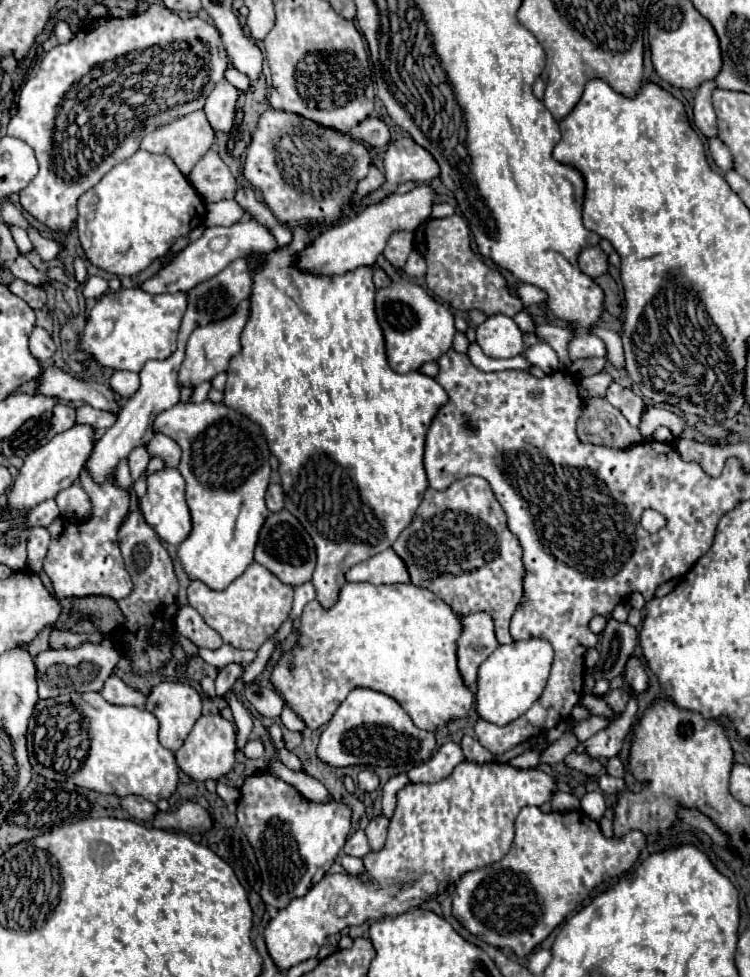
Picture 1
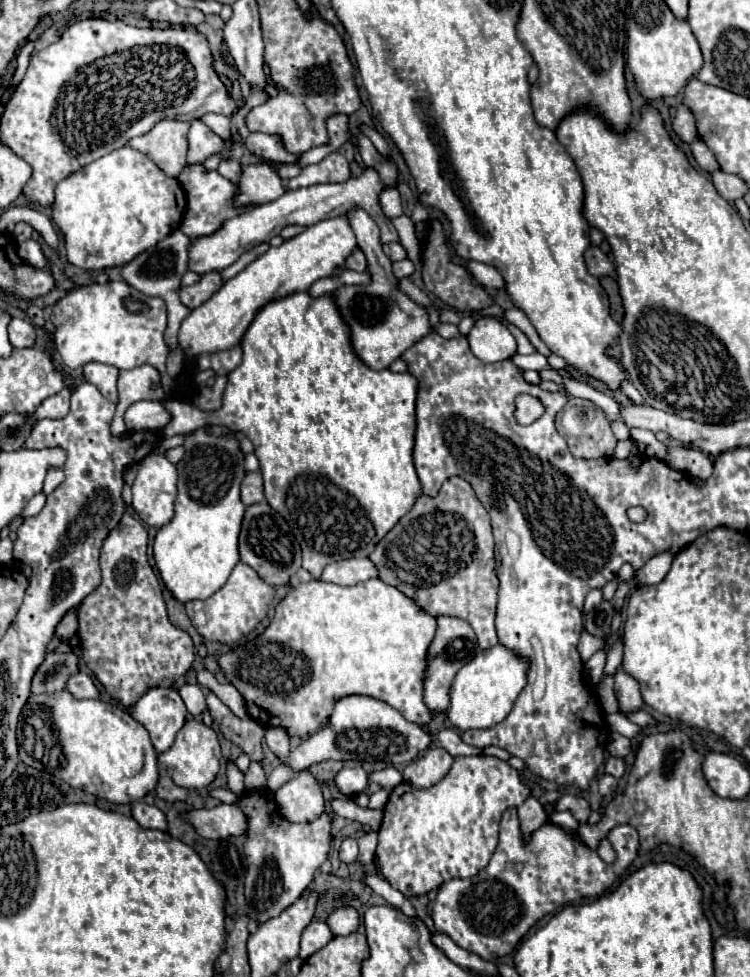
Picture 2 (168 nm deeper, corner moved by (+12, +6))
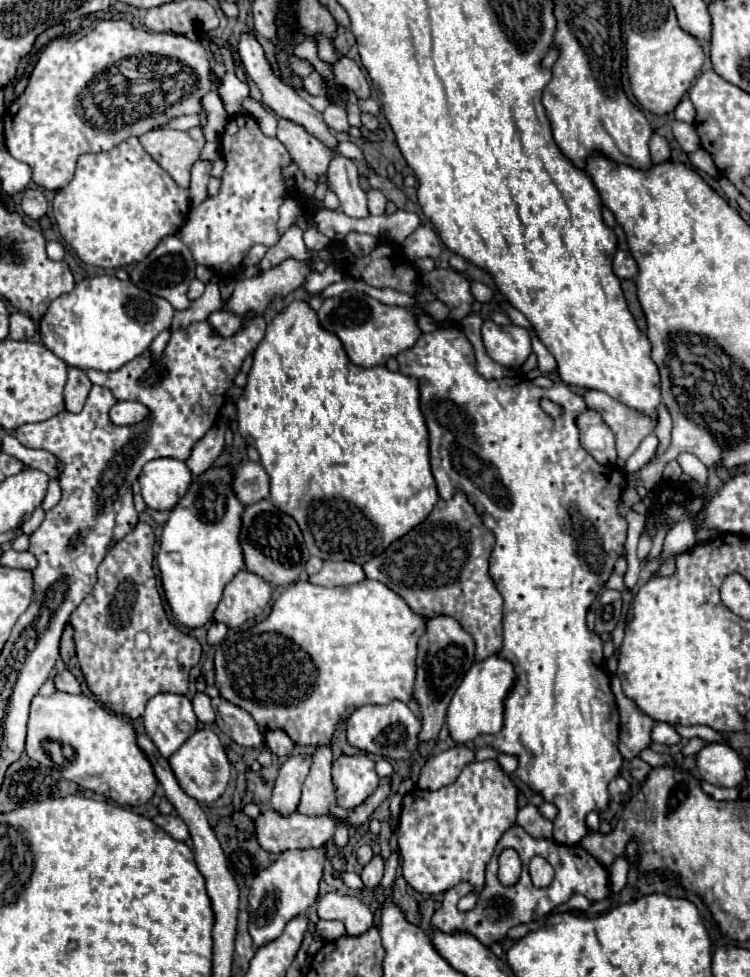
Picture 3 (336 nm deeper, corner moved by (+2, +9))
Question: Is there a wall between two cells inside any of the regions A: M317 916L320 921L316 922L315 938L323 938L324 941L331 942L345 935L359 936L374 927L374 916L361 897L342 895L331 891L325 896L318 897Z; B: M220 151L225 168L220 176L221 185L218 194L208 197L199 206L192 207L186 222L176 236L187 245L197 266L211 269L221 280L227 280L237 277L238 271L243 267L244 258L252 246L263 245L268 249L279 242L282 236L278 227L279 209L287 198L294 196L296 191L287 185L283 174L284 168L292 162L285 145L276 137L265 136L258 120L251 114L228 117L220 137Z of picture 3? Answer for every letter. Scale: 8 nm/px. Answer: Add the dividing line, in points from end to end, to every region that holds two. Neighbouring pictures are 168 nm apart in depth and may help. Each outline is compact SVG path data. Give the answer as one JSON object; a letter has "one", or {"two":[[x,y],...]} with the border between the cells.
{"A":{"two":[[320,921],[338,919],[344,925],[347,934]]},"B":"one"}

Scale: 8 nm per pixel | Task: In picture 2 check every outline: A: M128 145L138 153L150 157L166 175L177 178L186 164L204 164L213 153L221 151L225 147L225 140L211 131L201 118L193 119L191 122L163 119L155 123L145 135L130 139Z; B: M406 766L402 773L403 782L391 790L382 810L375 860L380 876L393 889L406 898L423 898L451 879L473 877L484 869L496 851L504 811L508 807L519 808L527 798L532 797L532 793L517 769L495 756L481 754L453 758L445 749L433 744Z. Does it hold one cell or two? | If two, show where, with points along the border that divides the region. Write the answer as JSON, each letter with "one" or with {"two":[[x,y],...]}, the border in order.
{"A":{"two":[[190,122],[187,131],[188,148],[186,161],[188,163]]},"B":{"two":[[454,758],[447,772],[431,786],[419,788],[403,780]]}}

